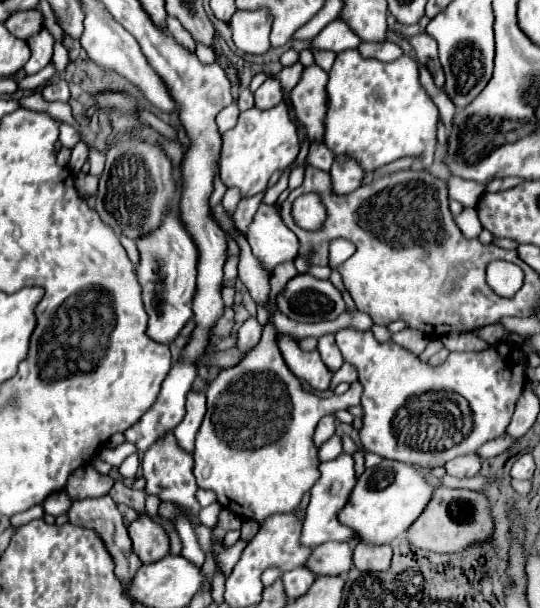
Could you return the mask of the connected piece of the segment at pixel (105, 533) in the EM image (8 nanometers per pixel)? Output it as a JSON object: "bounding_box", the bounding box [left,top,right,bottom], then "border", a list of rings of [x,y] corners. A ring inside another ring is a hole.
{"bounding_box":[68,496,140,584],"border":[[[100,496],[100,498],[86,498],[86,500],[74,500],[72,502],[72,508],[68,512],[70,516],[70,522],[76,524],[76,526],[84,526],[84,528],[90,528],[90,530],[96,530],[96,534],[106,542],[106,548],[110,548],[110,554],[116,562],[116,576],[122,584],[130,582],[130,578],[134,576],[134,570],[138,570],[140,566],[140,558],[132,552],[132,542],[128,538],[128,532],[126,532],[126,526],[122,522],[122,516],[114,504],[114,500],[110,496]]]}

